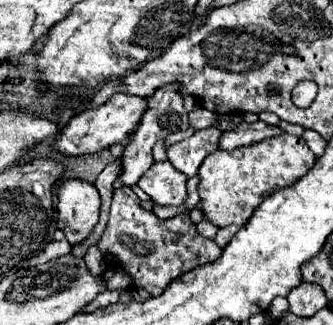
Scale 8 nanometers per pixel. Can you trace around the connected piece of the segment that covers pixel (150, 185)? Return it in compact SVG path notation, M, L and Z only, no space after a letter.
M169 161L153 163L153 167L139 179L139 187L157 205L183 205L187 177L181 175Z

